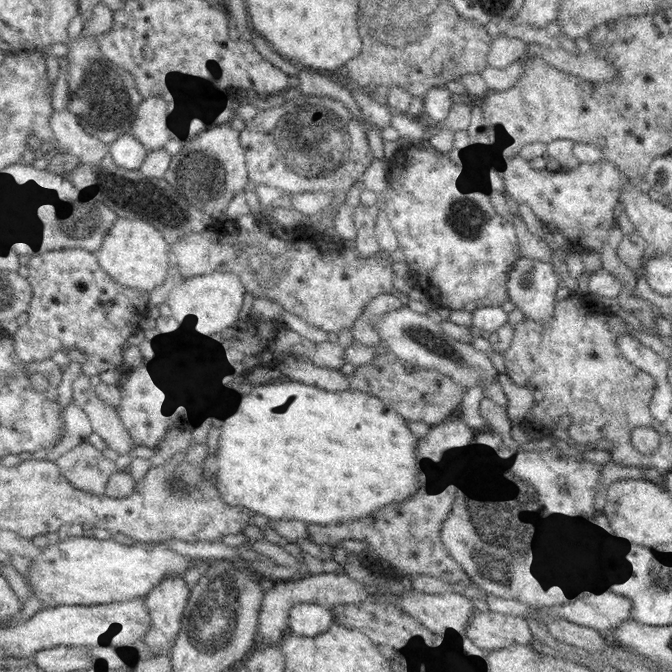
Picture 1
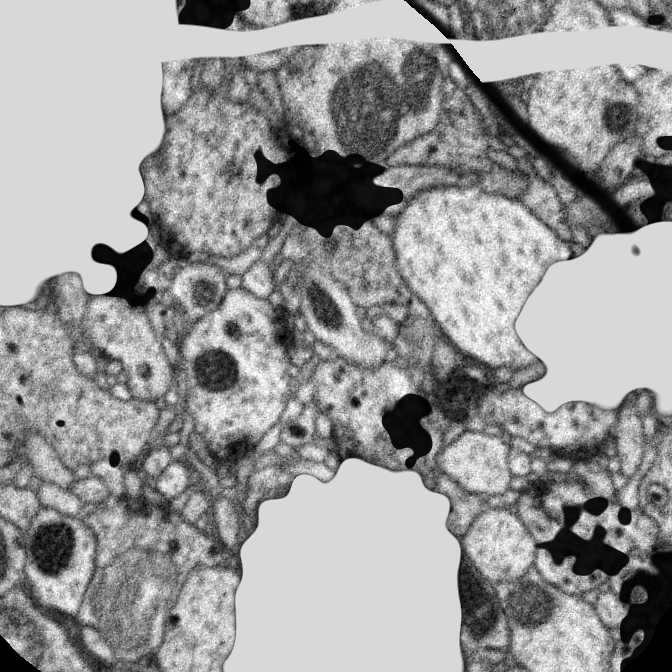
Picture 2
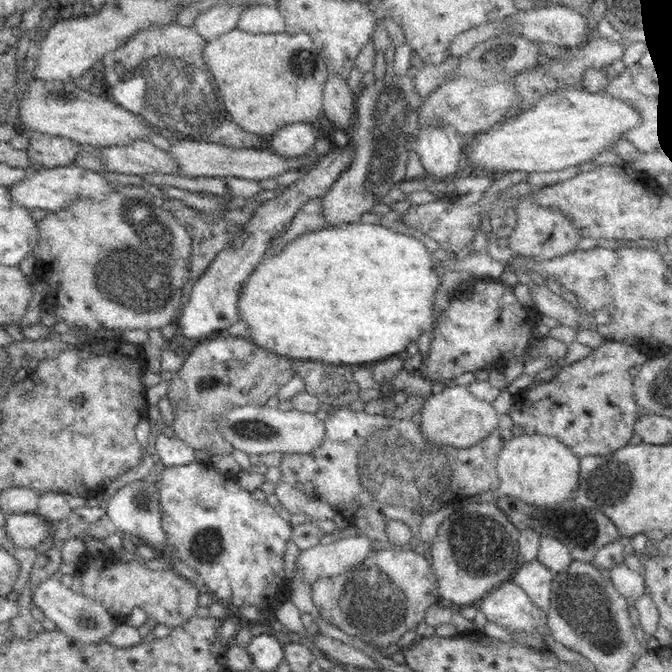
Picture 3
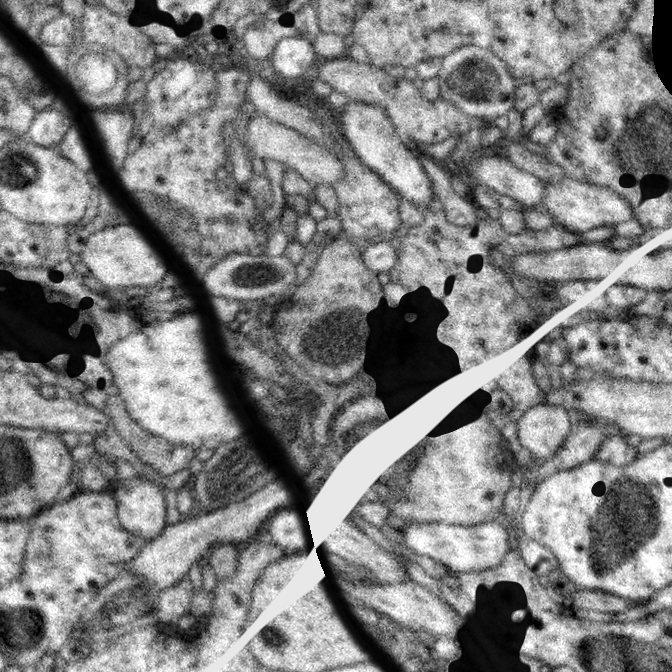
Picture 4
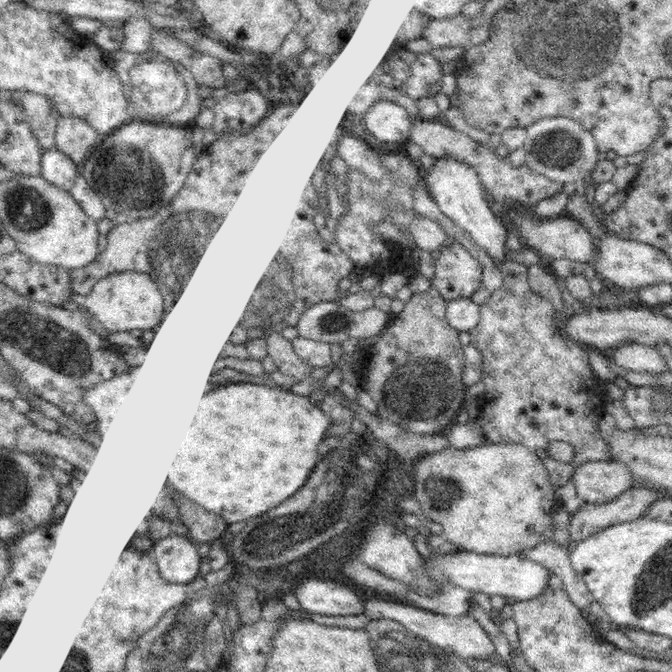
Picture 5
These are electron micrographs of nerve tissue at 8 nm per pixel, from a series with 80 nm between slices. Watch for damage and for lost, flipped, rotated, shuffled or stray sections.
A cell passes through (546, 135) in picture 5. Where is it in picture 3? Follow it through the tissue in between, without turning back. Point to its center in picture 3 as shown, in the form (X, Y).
(86, 619)

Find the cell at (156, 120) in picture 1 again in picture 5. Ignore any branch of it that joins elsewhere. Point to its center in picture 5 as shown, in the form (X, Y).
(75, 138)

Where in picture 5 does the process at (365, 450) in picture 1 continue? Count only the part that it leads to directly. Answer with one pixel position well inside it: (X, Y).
(240, 450)

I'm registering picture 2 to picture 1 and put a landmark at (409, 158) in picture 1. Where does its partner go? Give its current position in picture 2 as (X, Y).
(224, 453)

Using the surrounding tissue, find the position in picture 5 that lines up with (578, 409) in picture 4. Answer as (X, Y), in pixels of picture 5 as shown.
(646, 468)

